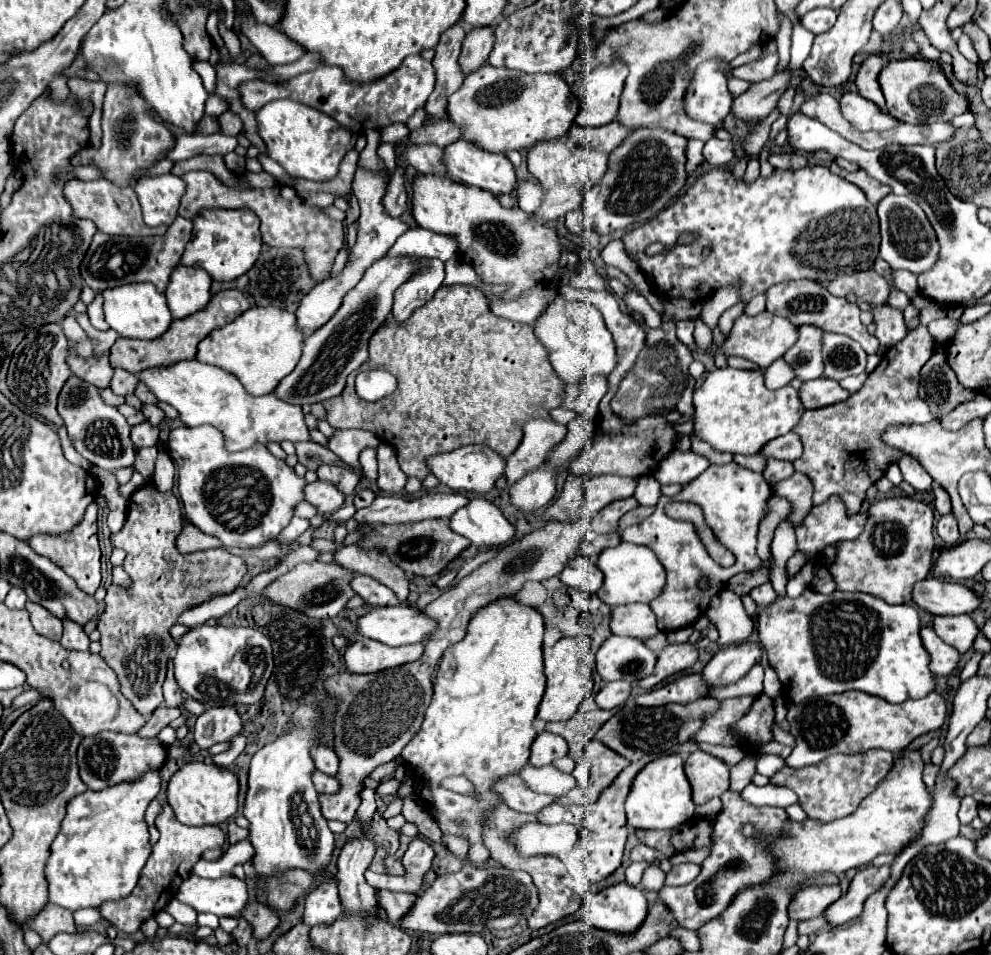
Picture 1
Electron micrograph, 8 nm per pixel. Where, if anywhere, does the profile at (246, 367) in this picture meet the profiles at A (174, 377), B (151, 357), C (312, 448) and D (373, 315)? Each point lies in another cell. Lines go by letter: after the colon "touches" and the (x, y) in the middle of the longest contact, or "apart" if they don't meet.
A: touches (233, 375)
B: touches (218, 327)
C: apart
D: touches (293, 368)

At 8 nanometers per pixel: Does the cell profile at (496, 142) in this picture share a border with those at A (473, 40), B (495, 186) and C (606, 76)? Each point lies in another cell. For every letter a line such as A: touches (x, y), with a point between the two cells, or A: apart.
A: touches (476, 69)
B: touches (482, 147)
C: touches (577, 112)

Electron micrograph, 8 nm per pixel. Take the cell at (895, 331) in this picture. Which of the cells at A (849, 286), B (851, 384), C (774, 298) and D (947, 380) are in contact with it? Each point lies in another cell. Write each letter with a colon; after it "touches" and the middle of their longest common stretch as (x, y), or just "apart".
A: touches (879, 304)
B: apart
C: touches (877, 339)
D: apart

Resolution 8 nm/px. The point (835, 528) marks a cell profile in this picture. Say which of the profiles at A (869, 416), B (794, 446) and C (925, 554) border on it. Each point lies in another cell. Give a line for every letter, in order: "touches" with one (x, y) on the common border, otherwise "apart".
A: touches (842, 502)
B: apart
C: touches (858, 535)

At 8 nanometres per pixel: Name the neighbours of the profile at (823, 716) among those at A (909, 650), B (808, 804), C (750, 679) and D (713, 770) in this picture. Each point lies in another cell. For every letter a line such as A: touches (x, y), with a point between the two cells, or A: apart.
A: touches (865, 693)
B: touches (842, 753)
C: apart
D: apart

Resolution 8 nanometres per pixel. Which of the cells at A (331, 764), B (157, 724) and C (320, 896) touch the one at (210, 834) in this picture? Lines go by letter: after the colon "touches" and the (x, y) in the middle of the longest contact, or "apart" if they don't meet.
A: apart
B: apart
C: apart

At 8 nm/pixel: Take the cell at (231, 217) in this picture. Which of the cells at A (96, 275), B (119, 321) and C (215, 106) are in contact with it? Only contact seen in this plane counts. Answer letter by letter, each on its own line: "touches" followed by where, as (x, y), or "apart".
A: touches (188, 241)
B: apart
C: apart

